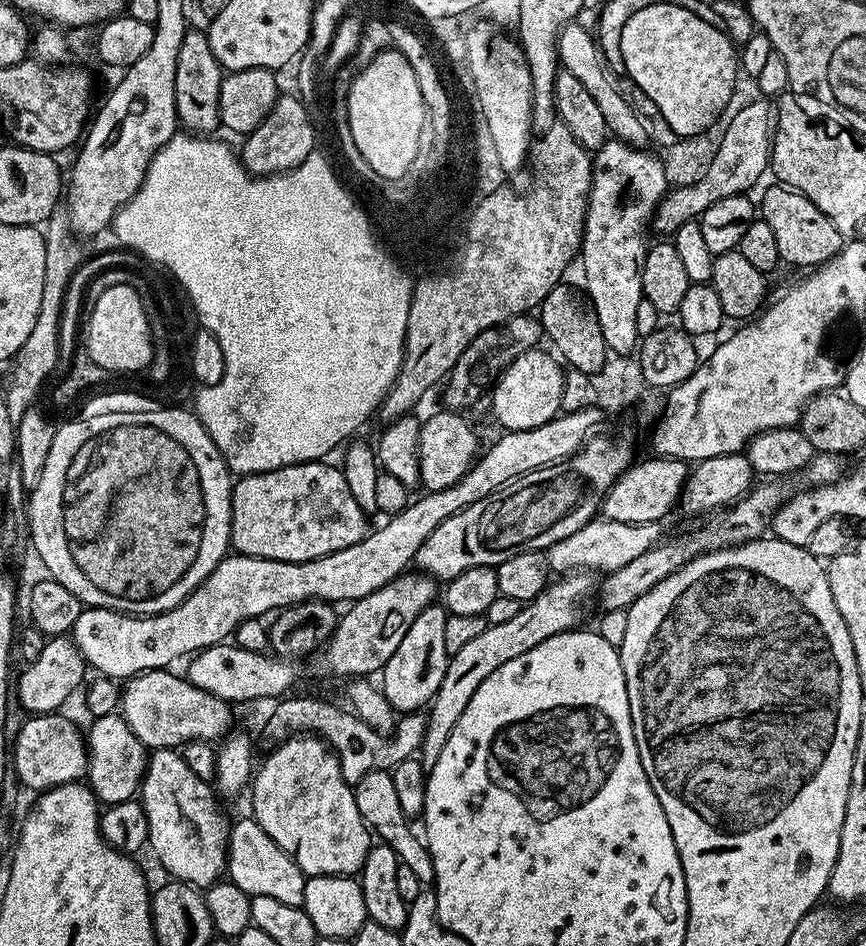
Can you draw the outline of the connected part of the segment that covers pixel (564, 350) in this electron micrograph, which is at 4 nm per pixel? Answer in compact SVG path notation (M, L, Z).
M561 282L547 294L538 309L538 319L541 331L549 338L556 348L555 353L573 371L595 375L606 365L608 351L602 336L601 326L598 325L597 314L591 308L583 291L578 292L568 283Z

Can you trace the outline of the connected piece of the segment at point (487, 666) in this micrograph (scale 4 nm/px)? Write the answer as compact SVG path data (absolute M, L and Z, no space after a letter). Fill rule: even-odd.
M570 572L561 577L558 582L549 583L535 599L525 603L521 610L510 618L509 622L487 625L485 629L468 639L456 652L449 657L446 675L436 691L435 698L429 707L428 724L422 740L421 761L428 766L436 763L445 742L448 741L458 718L465 712L474 691L480 688L498 668L508 661L520 657L522 654L540 645L546 638L554 637L558 633L569 631L577 624L576 608L580 598L591 588L592 582L581 573Z

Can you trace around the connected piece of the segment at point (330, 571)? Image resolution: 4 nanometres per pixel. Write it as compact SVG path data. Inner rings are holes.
M593 406L583 408L577 412L566 412L557 415L556 419L546 422L537 428L522 430L521 432L505 431L488 449L483 449L482 455L473 464L472 468L454 486L437 492L425 491L420 501L409 503L407 508L396 513L395 516L385 519L381 528L373 527L367 536L364 536L354 546L346 546L337 552L326 554L322 558L314 558L306 562L286 562L285 560L267 560L257 556L241 556L229 554L225 556L216 569L214 569L198 587L189 594L178 606L169 612L159 612L156 616L134 616L122 612L115 612L112 608L85 607L78 614L75 626L70 633L80 657L84 659L89 669L97 668L99 675L111 678L117 682L127 681L129 678L139 676L142 672L164 670L175 662L179 656L191 657L193 654L209 648L215 644L225 643L228 636L243 620L252 620L263 612L275 613L293 604L304 604L309 601L337 602L346 600L353 602L374 594L378 589L386 586L405 571L407 564L411 565L416 558L416 551L422 542L436 527L450 514L494 494L499 488L504 488L512 480L530 474L534 470L544 468L547 464L559 464L561 460L568 459L584 447L586 441L597 431L602 412Z

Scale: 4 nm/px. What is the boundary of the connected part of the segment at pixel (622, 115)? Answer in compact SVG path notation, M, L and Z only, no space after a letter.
M573 22L566 25L560 31L560 40L556 43L556 49L560 51L560 63L563 71L572 72L586 90L594 97L594 102L598 102L602 110L602 118L606 118L606 126L609 133L615 139L622 140L626 144L633 144L636 148L644 148L649 143L649 138L645 130L642 130L641 123L635 118L634 110L623 94L619 92L613 73L607 64L604 63L604 56L600 52L600 45L597 39L580 25L580 22Z

